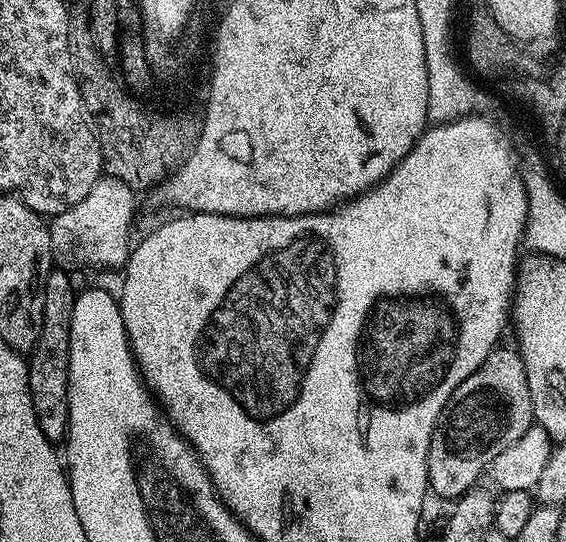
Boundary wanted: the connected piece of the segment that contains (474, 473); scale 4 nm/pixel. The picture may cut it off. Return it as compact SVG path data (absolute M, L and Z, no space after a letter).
M496 347L453 391L429 443L427 483L432 494L458 499L476 484L501 449L499 437L525 435L535 421L525 363L518 348Z

